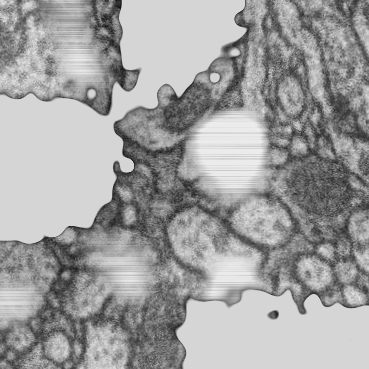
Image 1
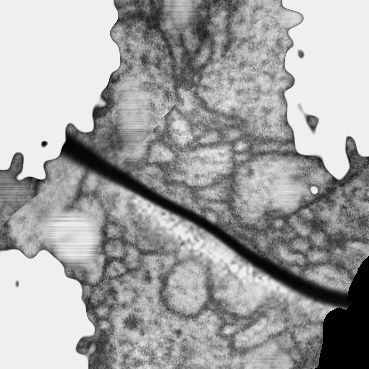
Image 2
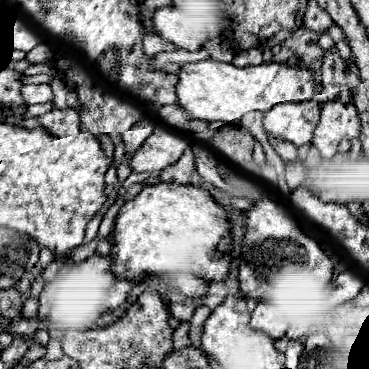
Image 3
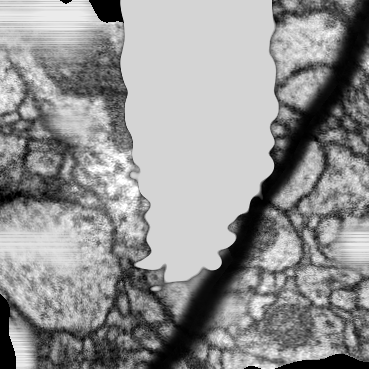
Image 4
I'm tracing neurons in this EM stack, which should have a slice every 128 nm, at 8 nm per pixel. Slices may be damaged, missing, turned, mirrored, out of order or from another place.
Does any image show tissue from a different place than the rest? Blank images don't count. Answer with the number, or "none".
none

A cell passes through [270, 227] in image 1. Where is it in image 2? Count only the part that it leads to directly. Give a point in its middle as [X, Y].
[187, 287]

